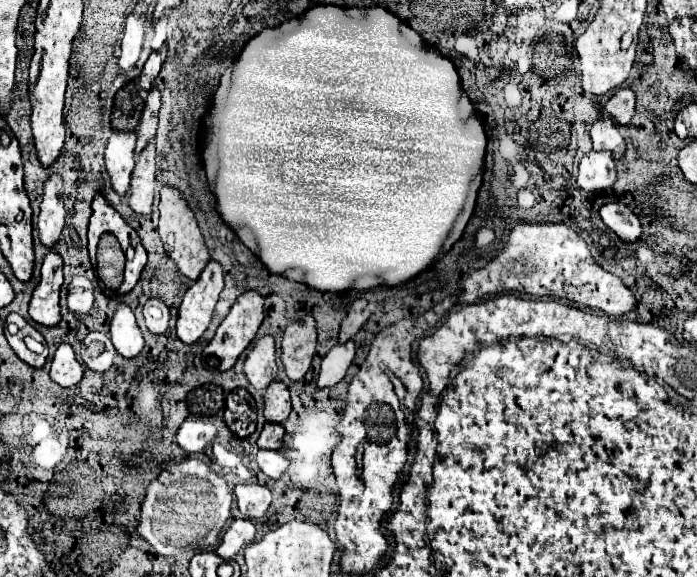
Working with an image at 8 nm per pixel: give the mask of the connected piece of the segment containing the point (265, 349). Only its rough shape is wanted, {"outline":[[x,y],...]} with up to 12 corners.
{"outline":[[260,337],[246,357],[244,375],[264,391],[276,379],[274,337]]}

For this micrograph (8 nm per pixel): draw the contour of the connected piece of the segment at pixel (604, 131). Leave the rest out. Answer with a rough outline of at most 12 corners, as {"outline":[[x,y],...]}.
{"outline":[[610,117],[590,129],[594,151],[620,159],[626,143]]}

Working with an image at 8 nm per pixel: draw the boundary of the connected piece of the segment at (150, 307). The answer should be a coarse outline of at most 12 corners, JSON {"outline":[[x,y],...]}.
{"outline":[[164,301],[144,305],[146,327],[154,335],[166,333],[170,313]]}

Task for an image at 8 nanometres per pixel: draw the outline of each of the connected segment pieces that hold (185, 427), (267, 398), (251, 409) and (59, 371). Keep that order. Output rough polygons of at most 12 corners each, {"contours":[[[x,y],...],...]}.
{"contours":[[[184,421],[176,443],[200,453],[216,439],[214,425]],[[282,381],[264,393],[264,417],[284,423],[290,415],[290,393]],[[246,389],[230,393],[224,423],[236,437],[256,431],[256,405]],[[62,343],[52,359],[52,381],[72,387],[82,379],[74,349]]]}

